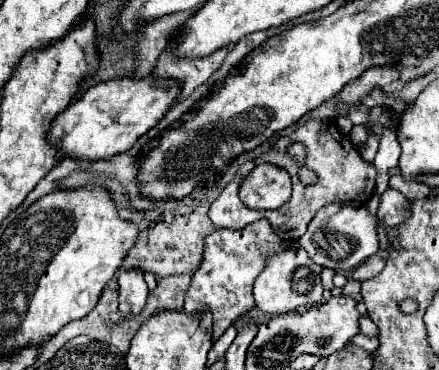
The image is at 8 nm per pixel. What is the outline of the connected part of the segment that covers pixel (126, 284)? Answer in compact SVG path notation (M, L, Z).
M128 269L118 275L118 293L120 293L120 311L124 317L134 317L142 311L148 285L144 281L142 269Z

